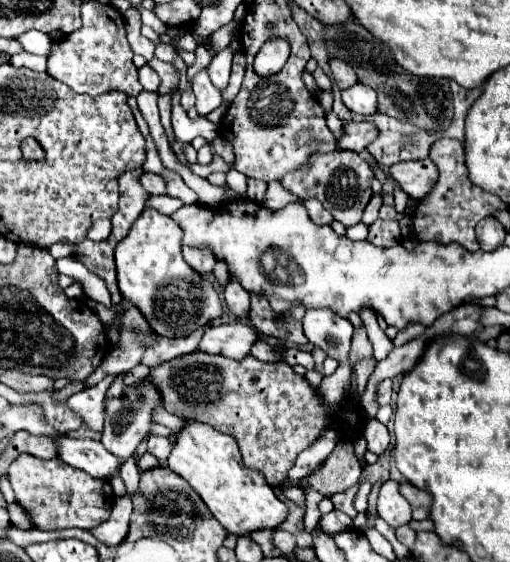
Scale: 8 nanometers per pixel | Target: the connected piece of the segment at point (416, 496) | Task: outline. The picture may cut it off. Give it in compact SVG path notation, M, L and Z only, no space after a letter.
M404 481L404 483L400 483L400 493L412 505L416 521L428 519L428 515L430 515L430 495L426 491L420 491L420 489L412 487L408 481Z

